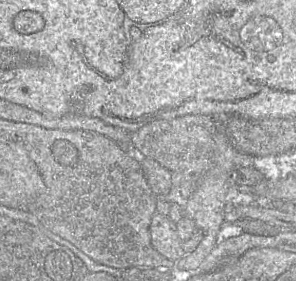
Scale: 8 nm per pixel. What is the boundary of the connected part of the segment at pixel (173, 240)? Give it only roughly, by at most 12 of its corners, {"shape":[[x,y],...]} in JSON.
{"shape":[[155,213],[150,223],[153,248],[178,261],[186,255],[176,224]]}

